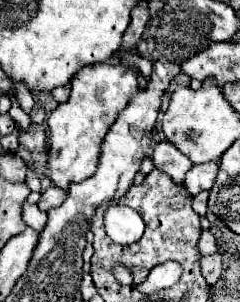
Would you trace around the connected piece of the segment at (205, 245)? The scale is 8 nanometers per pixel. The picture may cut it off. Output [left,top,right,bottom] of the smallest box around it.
[199,230,217,256]

